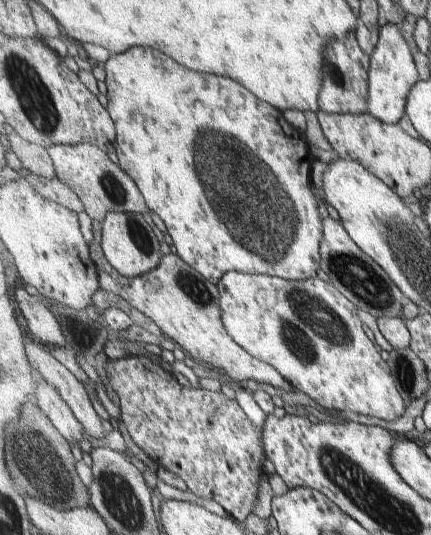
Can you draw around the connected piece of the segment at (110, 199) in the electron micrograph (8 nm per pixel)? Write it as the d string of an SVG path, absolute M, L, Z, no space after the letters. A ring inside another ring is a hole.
M85 142L84 144L75 145L52 145L48 147L50 158L53 160L55 171L57 172L57 178L59 181L66 185L70 190L76 194L82 205L86 207L86 213L92 217L92 219L98 219L102 223L102 219L106 217L108 211L128 211L128 213L150 213L138 185L132 181L132 177L122 169L119 165L116 165L101 147L91 145Z

